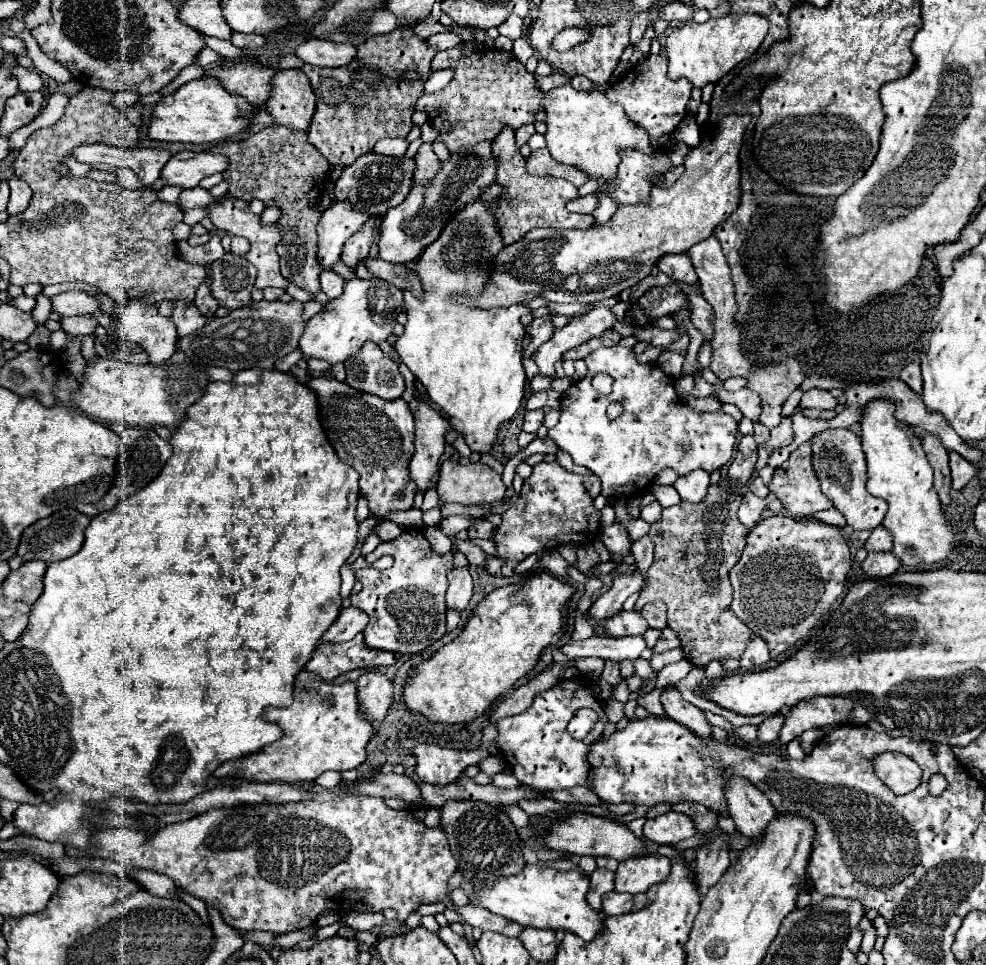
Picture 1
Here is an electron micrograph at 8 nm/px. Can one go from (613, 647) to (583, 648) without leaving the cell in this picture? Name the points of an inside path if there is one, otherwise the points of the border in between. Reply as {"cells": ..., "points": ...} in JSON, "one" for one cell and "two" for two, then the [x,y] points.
{"cells":"one","points":[[613,648]]}

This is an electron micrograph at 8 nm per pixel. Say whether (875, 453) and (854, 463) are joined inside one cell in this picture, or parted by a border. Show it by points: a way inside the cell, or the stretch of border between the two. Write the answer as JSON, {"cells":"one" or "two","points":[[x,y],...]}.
{"cells":"two","points":[[861,438],[861,445],[867,462],[868,481],[866,488],[872,496],[883,498],[887,502],[887,514],[882,525]]}

